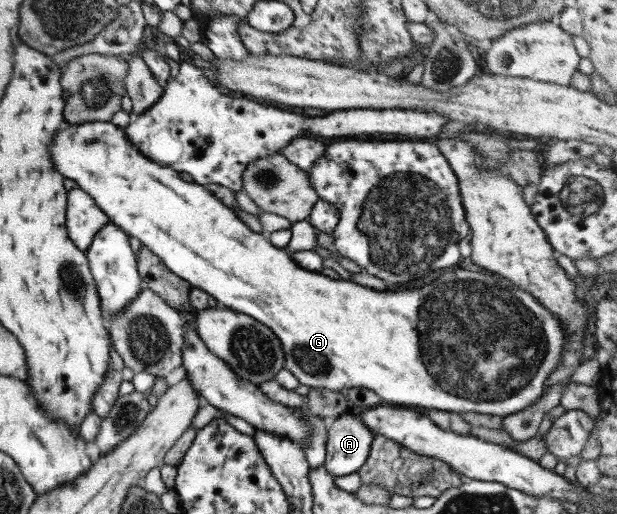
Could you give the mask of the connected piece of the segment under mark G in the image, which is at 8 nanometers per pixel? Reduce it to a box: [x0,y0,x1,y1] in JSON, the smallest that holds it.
[51,121,567,418]

